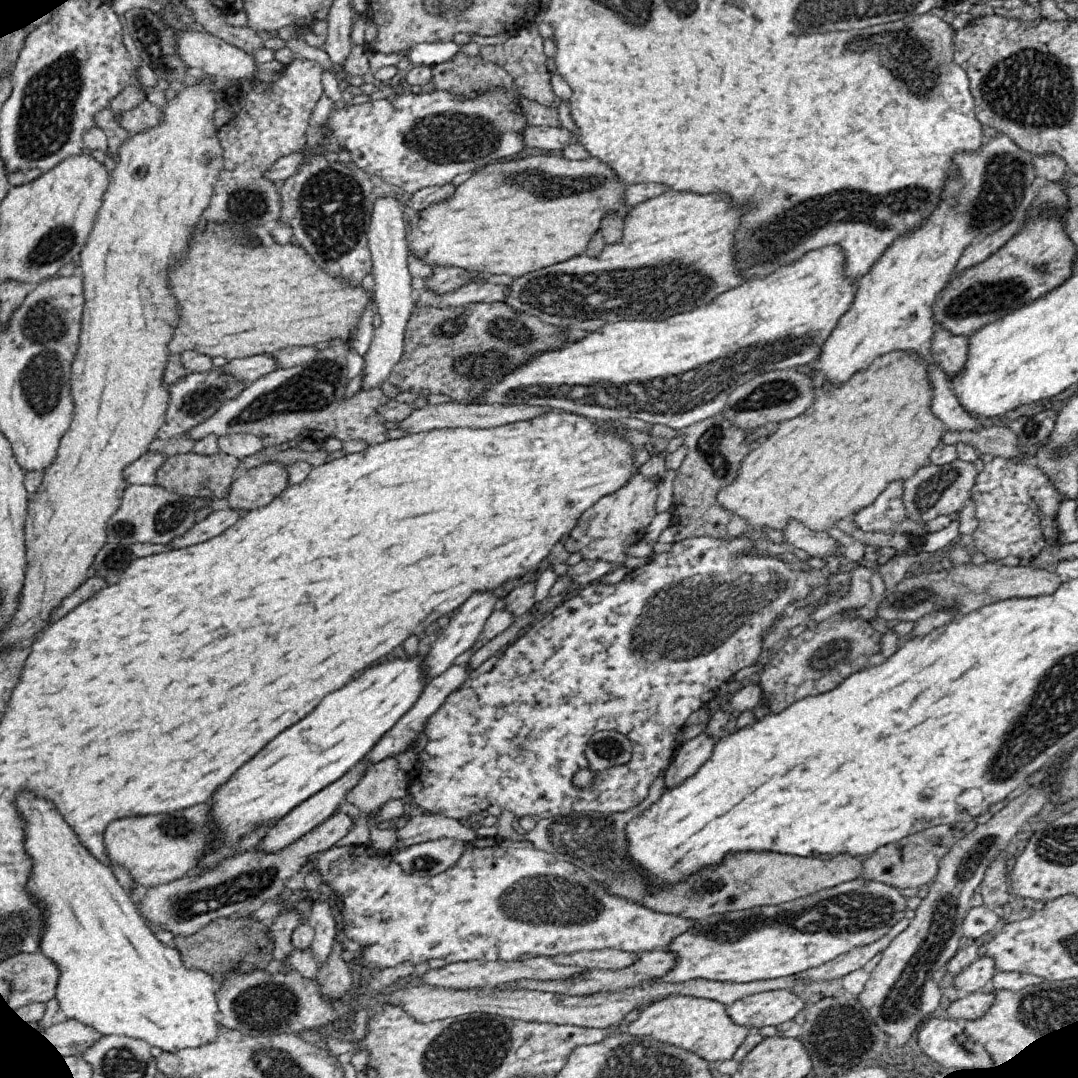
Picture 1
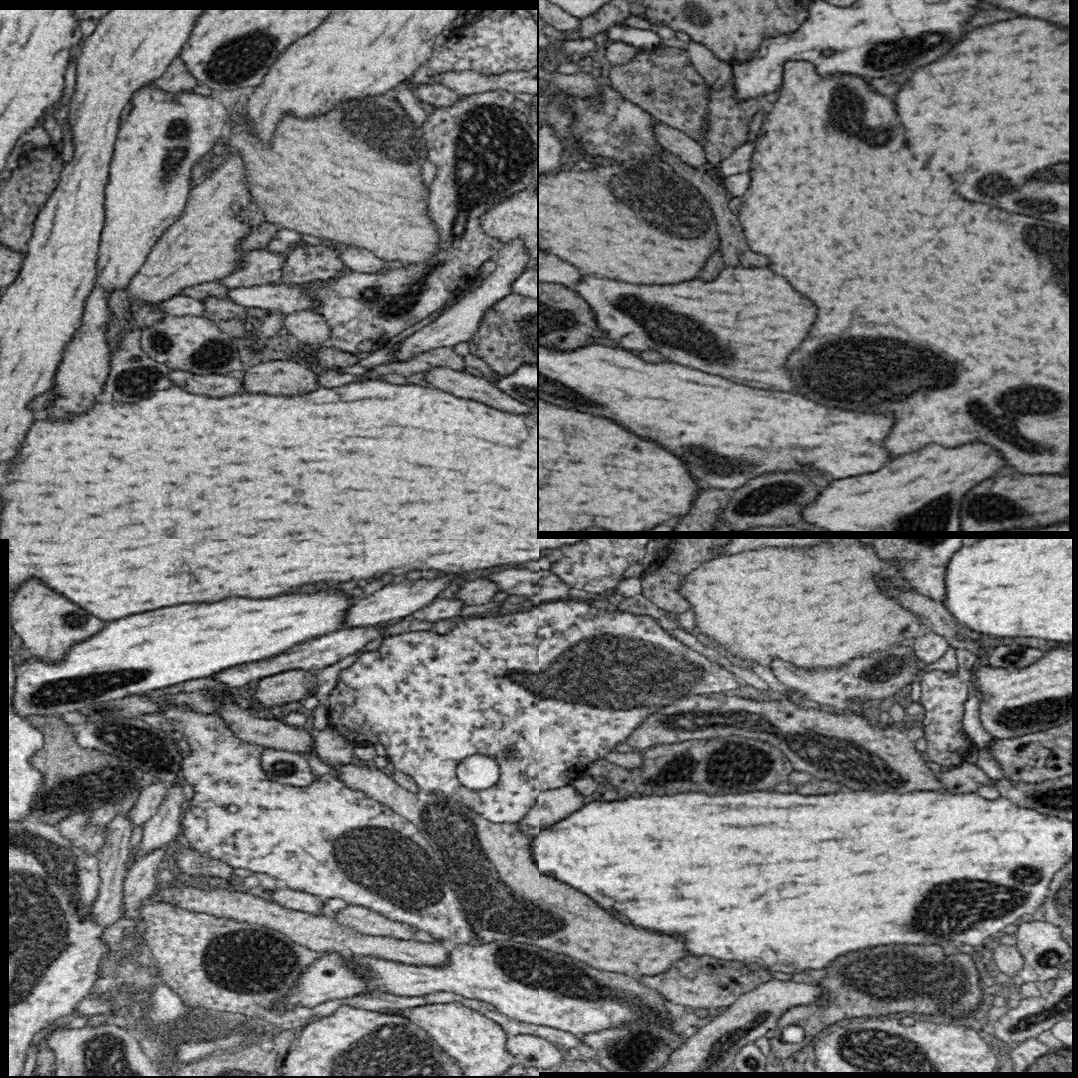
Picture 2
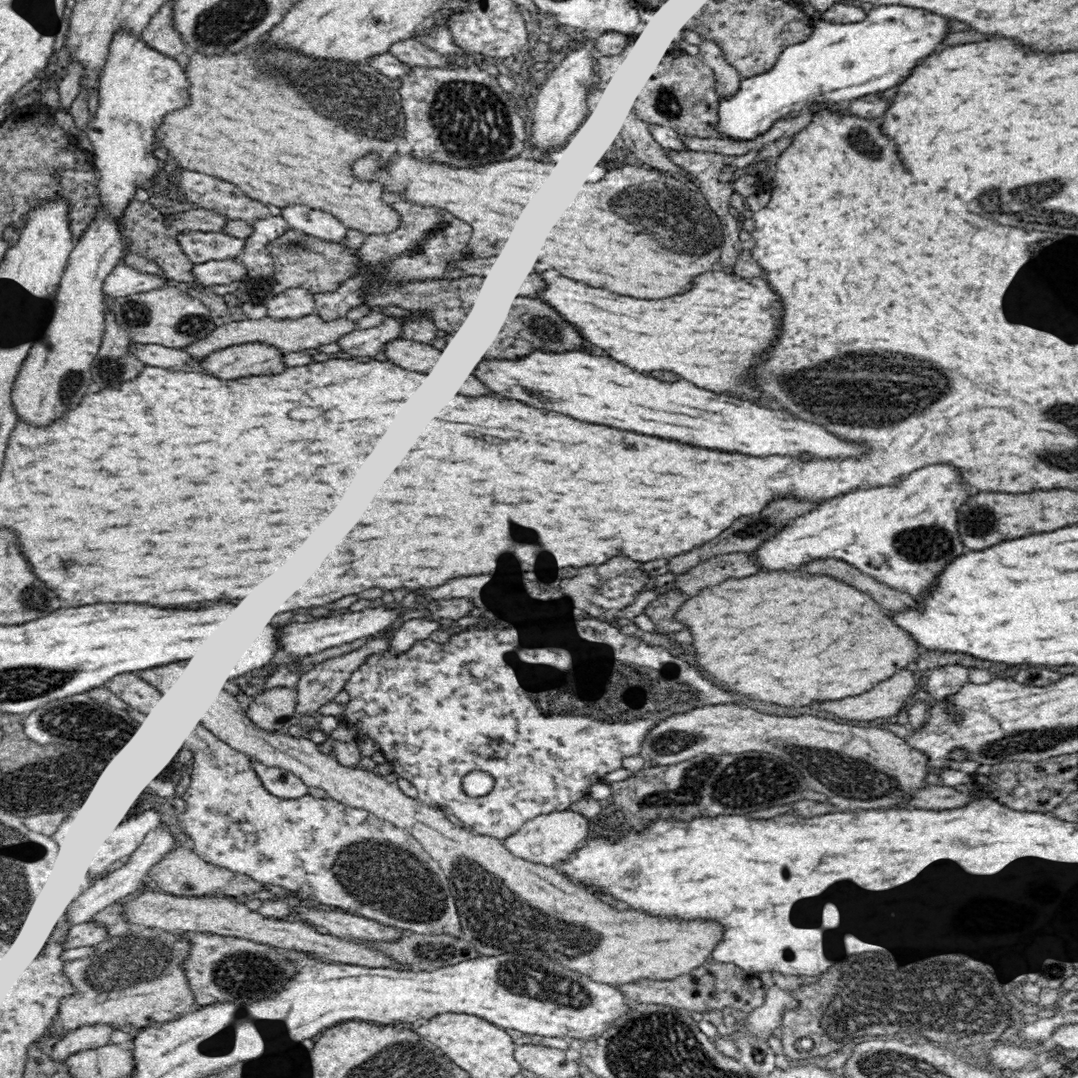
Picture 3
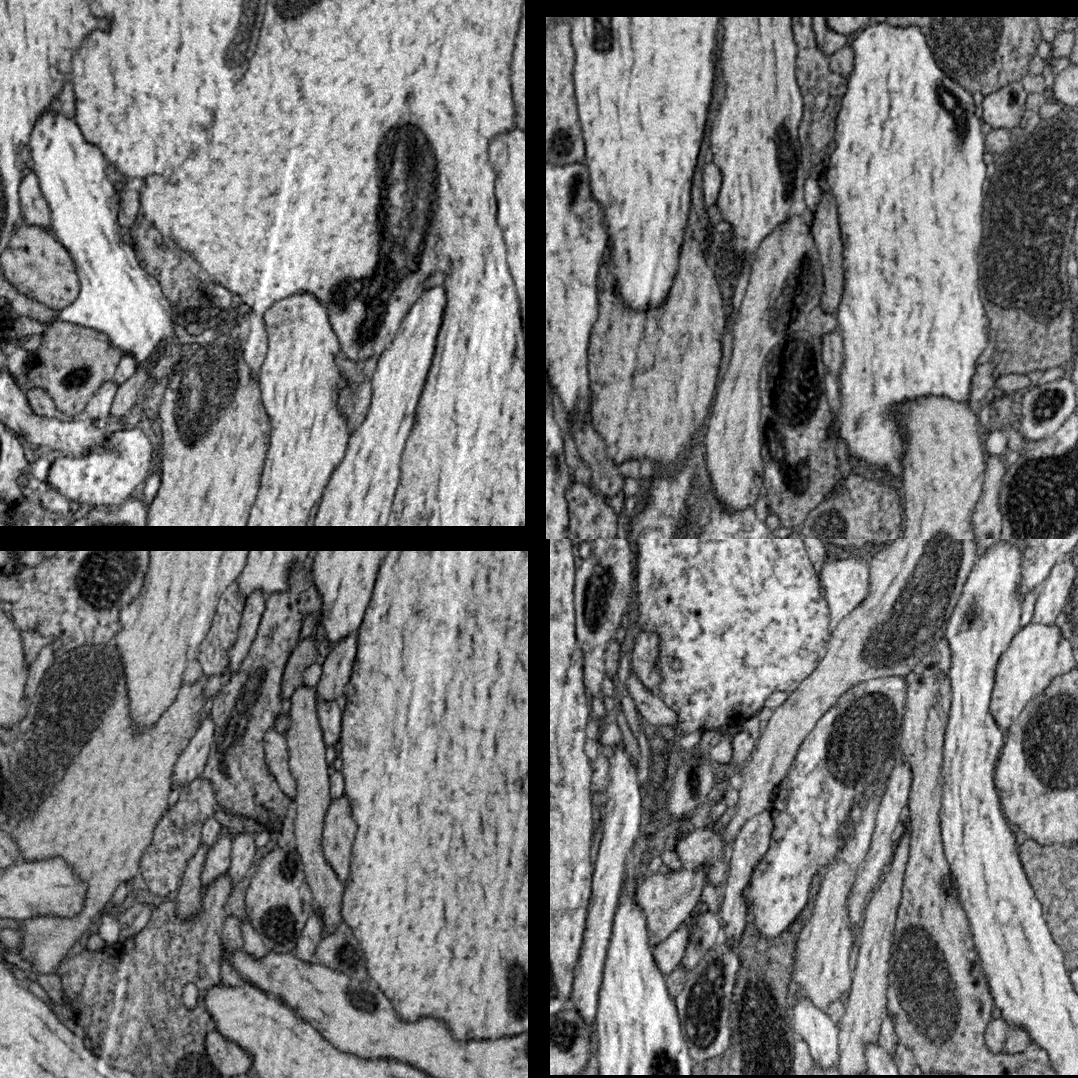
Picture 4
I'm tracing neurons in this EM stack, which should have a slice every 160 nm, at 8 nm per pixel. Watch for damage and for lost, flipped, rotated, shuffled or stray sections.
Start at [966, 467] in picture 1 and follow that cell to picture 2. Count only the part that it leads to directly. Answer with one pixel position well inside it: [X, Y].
[881, 677]

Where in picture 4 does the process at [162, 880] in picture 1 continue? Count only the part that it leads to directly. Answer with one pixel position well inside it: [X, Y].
[354, 1015]

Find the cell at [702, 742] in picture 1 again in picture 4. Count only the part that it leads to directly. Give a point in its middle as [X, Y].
[845, 581]

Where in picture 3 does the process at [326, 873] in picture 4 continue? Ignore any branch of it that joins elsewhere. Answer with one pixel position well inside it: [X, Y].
[288, 336]

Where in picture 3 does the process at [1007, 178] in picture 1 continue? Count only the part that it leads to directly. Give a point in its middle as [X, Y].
[902, 536]

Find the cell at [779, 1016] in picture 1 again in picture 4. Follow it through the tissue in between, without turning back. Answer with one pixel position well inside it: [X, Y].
[1054, 597]

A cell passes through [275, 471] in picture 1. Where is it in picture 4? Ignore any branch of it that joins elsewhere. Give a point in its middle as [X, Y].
[340, 826]

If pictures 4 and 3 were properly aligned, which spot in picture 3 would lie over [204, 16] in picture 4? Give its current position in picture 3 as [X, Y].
[1019, 174]

